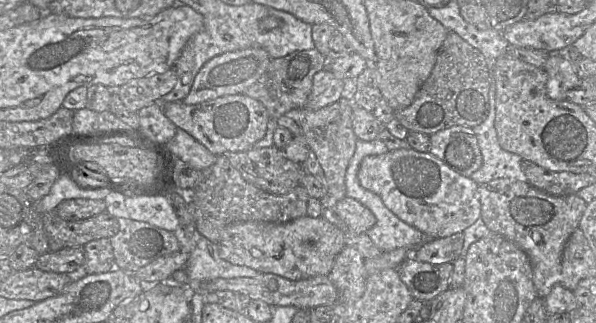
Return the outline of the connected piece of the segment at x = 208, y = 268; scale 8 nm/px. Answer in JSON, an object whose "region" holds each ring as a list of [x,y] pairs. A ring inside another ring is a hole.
{"region":[[[198,236],[193,243],[184,268],[189,279],[212,280],[215,278],[256,277],[262,273],[243,265],[232,264],[219,256],[218,243]]]}

